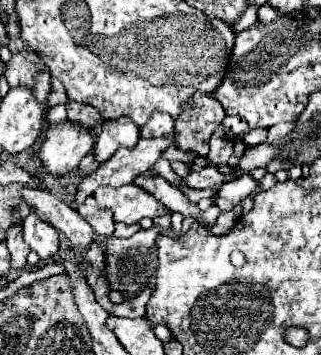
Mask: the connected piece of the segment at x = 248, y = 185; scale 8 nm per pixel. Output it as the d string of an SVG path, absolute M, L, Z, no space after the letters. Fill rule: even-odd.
M243 175L239 179L233 179L229 183L223 183L217 191L217 199L213 205L217 205L221 211L233 209L237 203L241 203L251 191L257 187L257 181L253 181L249 175Z

